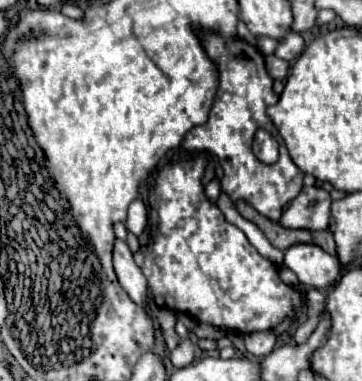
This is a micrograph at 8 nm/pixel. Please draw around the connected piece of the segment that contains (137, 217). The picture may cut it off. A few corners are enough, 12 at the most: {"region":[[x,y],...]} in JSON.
{"region":[[135,200],[127,212],[127,230],[141,236],[147,230],[147,206]]}

